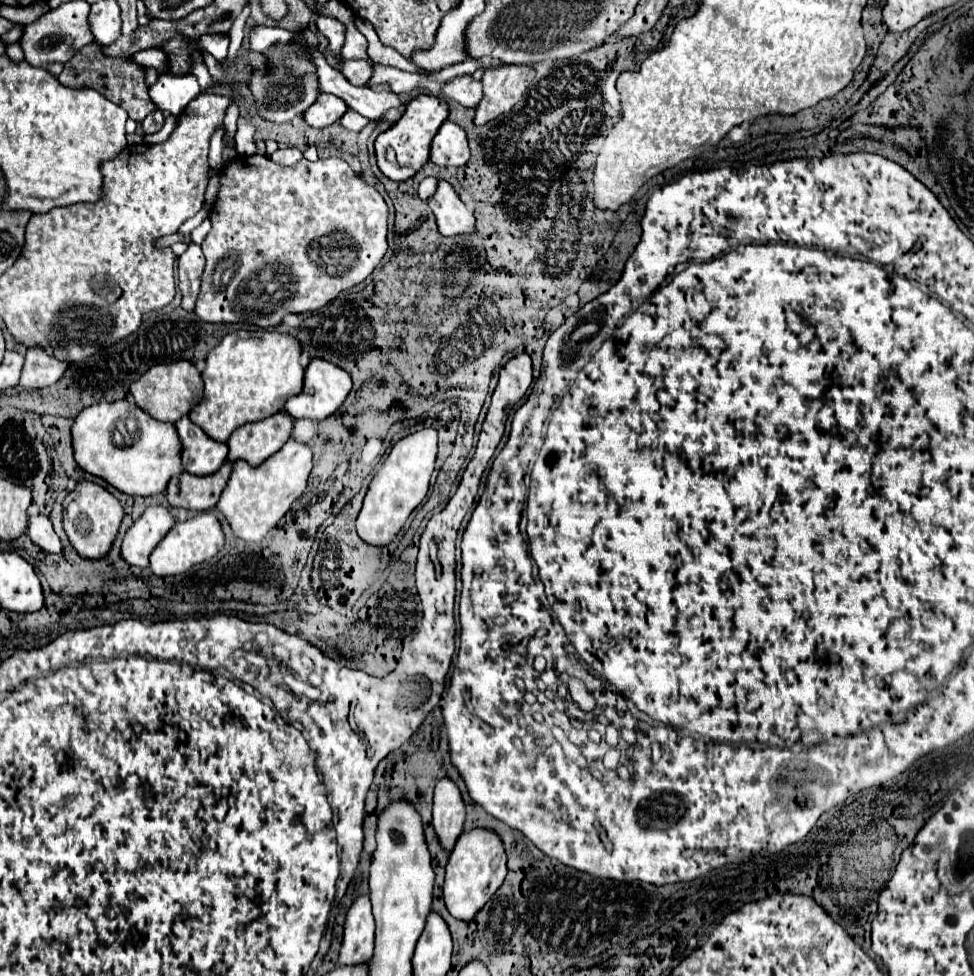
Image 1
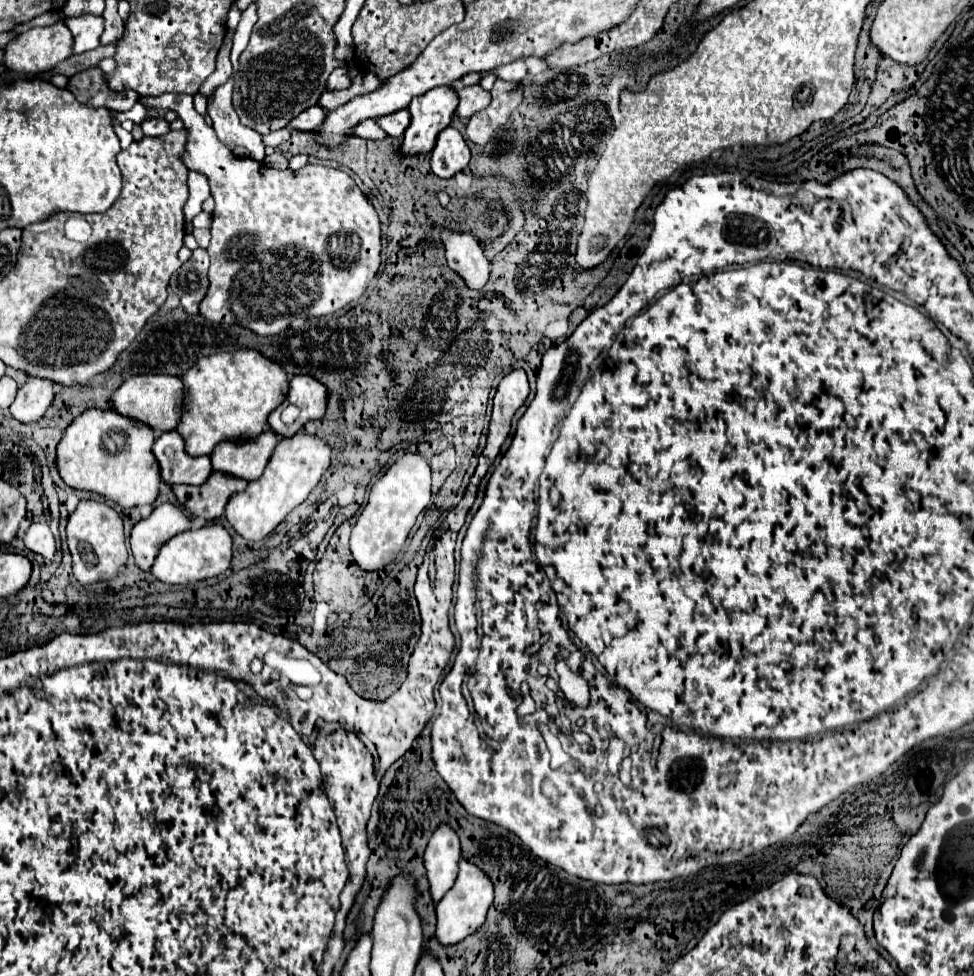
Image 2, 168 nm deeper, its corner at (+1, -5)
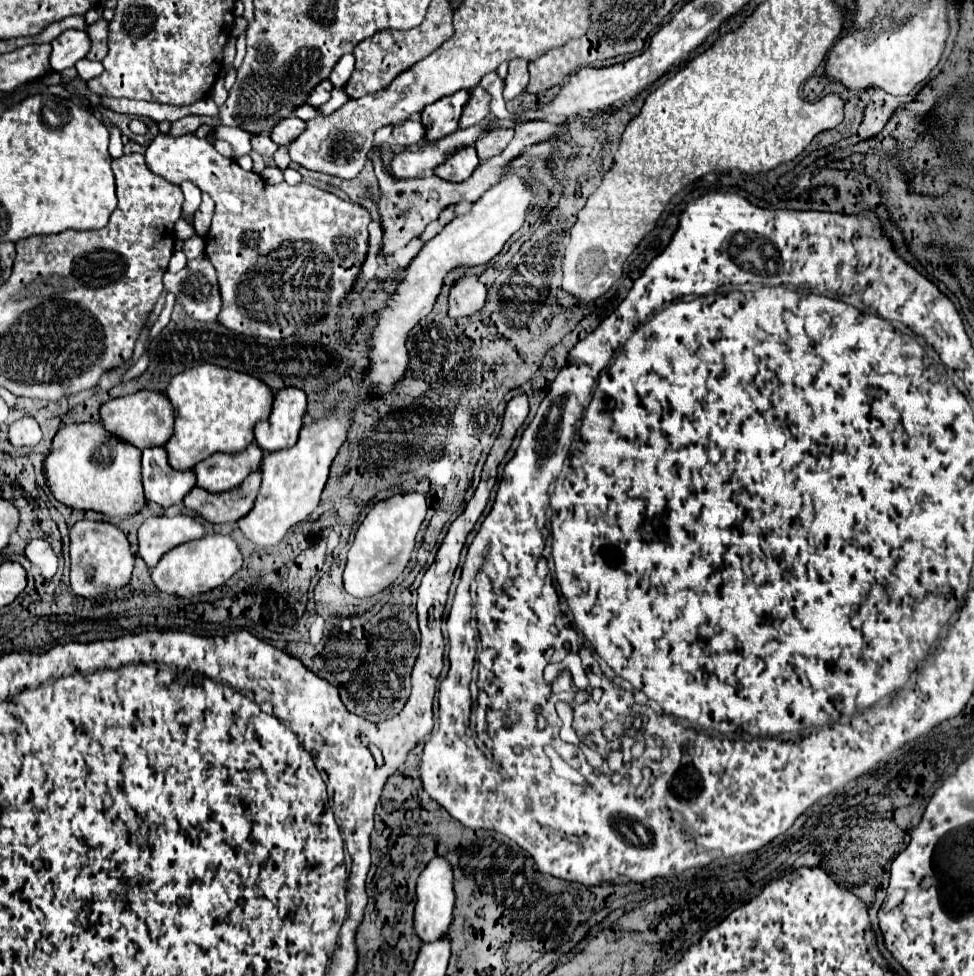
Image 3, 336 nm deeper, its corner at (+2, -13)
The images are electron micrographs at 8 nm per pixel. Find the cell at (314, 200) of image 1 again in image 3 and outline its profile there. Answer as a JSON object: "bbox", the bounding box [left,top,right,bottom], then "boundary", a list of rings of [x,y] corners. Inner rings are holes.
{"bbox":[145,134,371,340],"boundary":[[[165,134],[157,136],[147,148],[145,160],[149,170],[157,176],[176,185],[191,180],[203,192],[209,192],[215,202],[213,224],[205,238],[205,254],[217,268],[223,298],[219,322],[225,328],[245,336],[277,340],[279,336],[295,334],[311,320],[323,318],[339,308],[341,298],[357,280],[367,256],[367,226],[371,214],[363,206],[341,200],[335,194],[305,182],[297,186],[289,186],[287,182],[271,186],[259,174],[245,172],[235,160],[221,156],[207,140],[201,140],[195,134],[179,138]]]}

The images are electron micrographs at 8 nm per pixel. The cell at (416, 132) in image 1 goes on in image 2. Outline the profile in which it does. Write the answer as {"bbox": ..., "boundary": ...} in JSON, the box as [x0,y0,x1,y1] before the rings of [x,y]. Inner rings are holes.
{"bbox":[398,88,458,156],"boundary":[[[434,88],[422,96],[416,96],[408,106],[412,120],[404,132],[398,152],[402,152],[402,156],[430,152],[434,148],[436,136],[450,126],[456,104],[458,96],[452,88]]]}

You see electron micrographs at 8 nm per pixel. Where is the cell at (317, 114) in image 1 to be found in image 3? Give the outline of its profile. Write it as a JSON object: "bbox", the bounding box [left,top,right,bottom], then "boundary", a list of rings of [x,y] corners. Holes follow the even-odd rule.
{"bbox":[269,116,305,146],"boundary":[[[291,116],[291,118],[281,120],[281,124],[277,124],[277,128],[273,128],[273,132],[269,132],[269,138],[275,140],[275,144],[283,146],[283,144],[289,144],[291,140],[295,140],[303,130],[305,130],[305,122],[299,120],[297,116]]]}

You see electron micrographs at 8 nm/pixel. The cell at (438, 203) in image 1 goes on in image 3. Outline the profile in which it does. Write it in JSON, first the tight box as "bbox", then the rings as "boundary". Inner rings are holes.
{"bbox":[449,276,485,318],"boundary":[[[467,276],[451,288],[449,318],[465,318],[479,312],[485,304],[485,286],[477,276]]]}

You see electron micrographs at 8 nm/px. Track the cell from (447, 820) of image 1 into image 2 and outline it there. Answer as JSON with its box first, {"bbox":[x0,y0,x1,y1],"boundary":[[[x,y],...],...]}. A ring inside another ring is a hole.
{"bbox":[424,822,462,902],"boundary":[[[446,822],[438,824],[424,854],[426,876],[430,882],[430,892],[434,902],[438,902],[454,884],[460,858],[462,856],[460,856],[458,834]]]}

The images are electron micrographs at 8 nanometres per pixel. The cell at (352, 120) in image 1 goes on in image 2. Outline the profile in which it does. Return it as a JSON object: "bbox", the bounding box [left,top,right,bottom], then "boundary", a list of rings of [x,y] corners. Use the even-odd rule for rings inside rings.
{"bbox":[352,120,386,140],"boundary":[[[364,120],[364,122],[360,122],[360,124],[356,124],[354,128],[352,128],[352,134],[354,136],[358,136],[358,138],[364,138],[364,140],[380,140],[380,138],[384,138],[386,134],[382,132],[382,128],[378,126],[378,124],[374,124],[374,120]]]}

